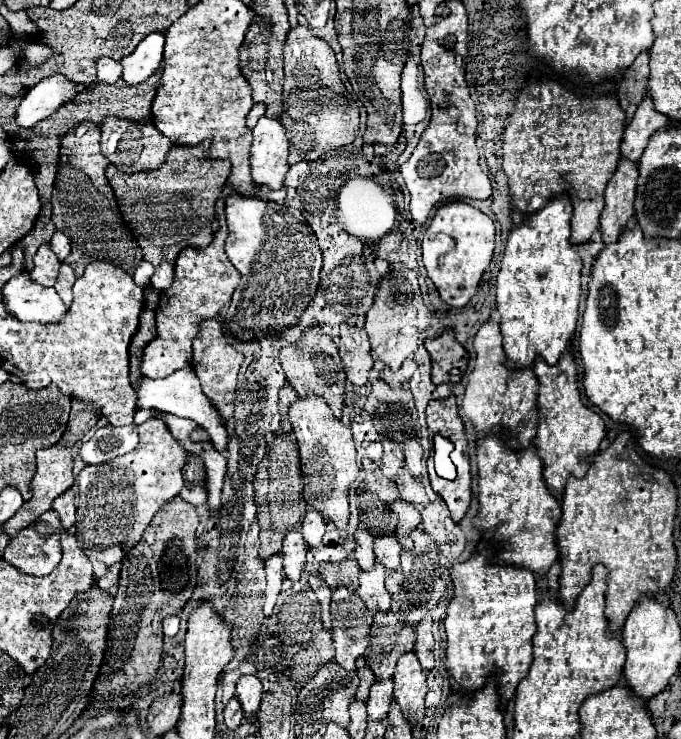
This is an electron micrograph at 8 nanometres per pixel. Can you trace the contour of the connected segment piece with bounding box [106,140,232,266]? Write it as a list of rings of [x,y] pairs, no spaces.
[[[208,140],[198,146],[172,146],[164,166],[148,172],[122,174],[114,172],[112,164],[106,168],[106,178],[114,190],[122,218],[136,236],[144,258],[154,266],[164,258],[174,262],[186,246],[206,248],[212,242],[210,224],[216,216],[214,206],[232,166],[226,160],[208,158],[208,150]]]

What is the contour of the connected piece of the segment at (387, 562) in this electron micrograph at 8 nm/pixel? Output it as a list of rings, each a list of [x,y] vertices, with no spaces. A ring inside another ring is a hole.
[[[382,536],[374,544],[374,554],[376,558],[386,566],[386,568],[398,568],[400,566],[401,545],[395,536]]]

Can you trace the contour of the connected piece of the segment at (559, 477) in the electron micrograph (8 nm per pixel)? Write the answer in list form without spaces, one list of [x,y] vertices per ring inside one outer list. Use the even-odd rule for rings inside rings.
[[[564,354],[556,366],[548,366],[542,358],[534,364],[534,374],[540,382],[538,392],[538,432],[534,438],[536,452],[542,458],[544,482],[554,498],[562,498],[566,480],[570,476],[586,476],[588,466],[594,462],[594,454],[600,450],[604,438],[604,420],[584,406],[578,390],[578,372],[572,354]]]

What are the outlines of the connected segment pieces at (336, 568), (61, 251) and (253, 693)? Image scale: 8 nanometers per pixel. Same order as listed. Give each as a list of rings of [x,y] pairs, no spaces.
[[[347,557],[340,564],[322,563],[319,569],[320,575],[334,591],[339,583],[344,584],[346,588],[356,591],[359,587],[358,576],[361,570],[355,558]]]
[[[58,230],[52,236],[50,246],[60,260],[64,260],[68,256],[68,252],[70,252],[70,240]]]
[[[242,676],[236,686],[236,698],[240,700],[244,714],[256,714],[260,700],[262,700],[262,682],[258,676]]]

